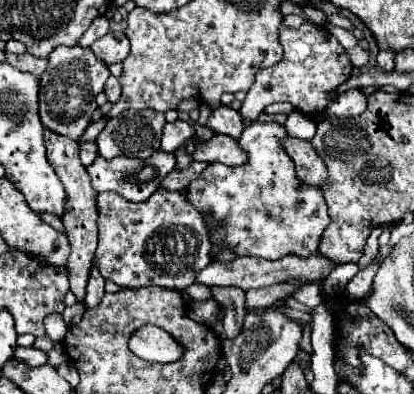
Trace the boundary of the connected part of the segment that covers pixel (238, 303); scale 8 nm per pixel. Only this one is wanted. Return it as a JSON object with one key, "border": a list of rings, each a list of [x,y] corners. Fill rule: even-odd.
{"border":[[[210,287],[212,297],[220,303],[220,307],[224,309],[224,333],[228,339],[234,339],[240,329],[242,329],[242,321],[246,315],[246,307],[244,307],[244,291],[240,287]]]}

